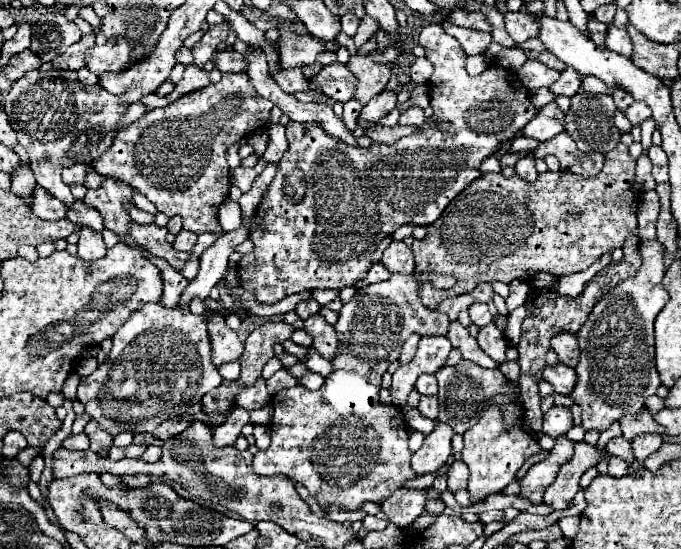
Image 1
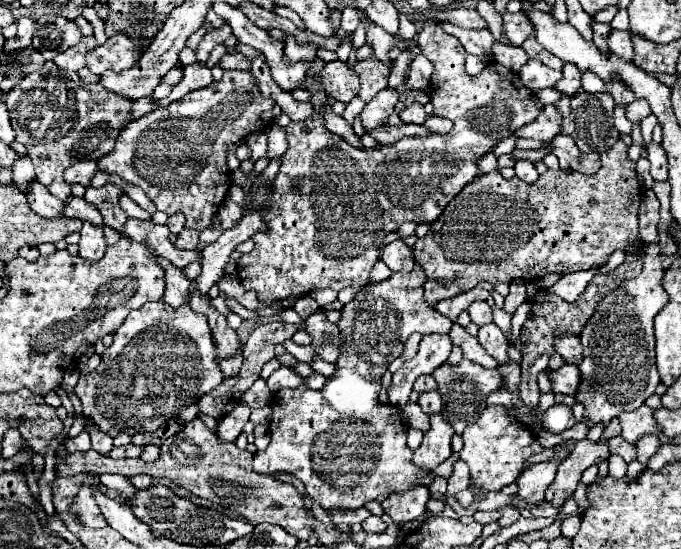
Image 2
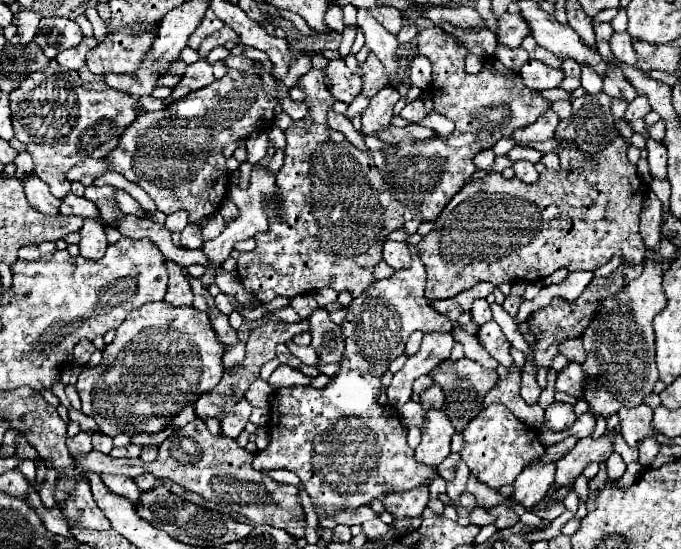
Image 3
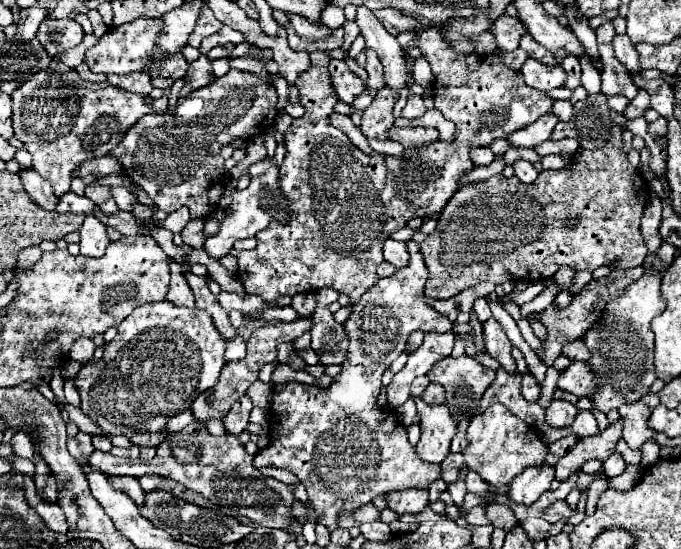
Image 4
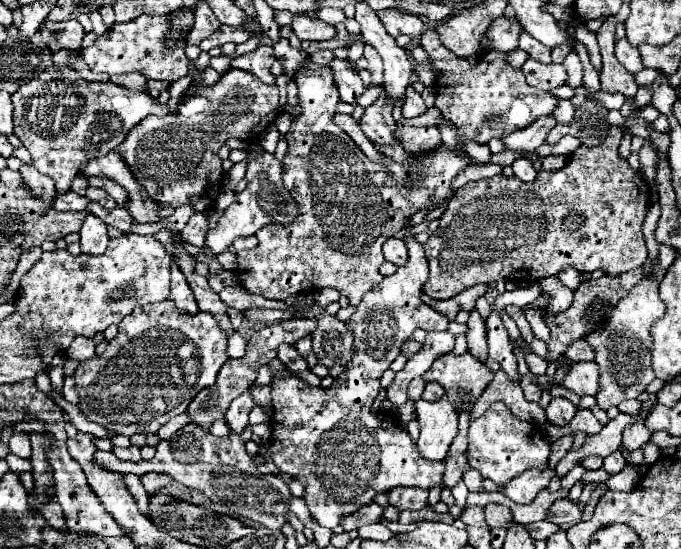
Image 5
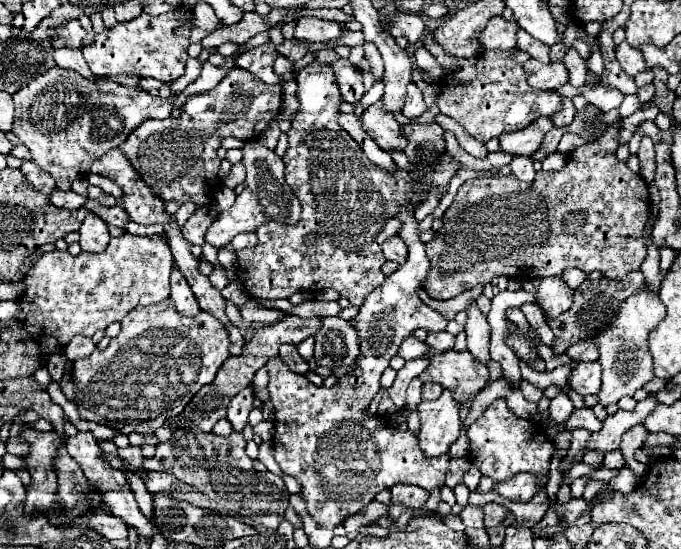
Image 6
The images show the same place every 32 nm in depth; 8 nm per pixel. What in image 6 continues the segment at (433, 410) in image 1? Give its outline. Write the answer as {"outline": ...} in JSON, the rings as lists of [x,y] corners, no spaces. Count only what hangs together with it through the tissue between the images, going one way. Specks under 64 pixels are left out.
{"outline":[[[428,382],[428,384],[424,384],[424,388],[422,388],[422,400],[436,400],[442,390],[444,390],[444,388],[442,388],[440,384]]]}

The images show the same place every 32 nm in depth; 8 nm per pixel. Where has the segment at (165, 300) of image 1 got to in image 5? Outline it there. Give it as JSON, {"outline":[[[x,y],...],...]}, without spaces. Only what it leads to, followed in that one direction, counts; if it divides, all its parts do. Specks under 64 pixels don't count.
{"outline":[[[172,262],[172,282],[170,282],[168,300],[172,300],[178,308],[184,308],[188,314],[196,314],[196,310],[198,310],[192,290],[190,290],[188,282],[184,280],[184,274],[180,272],[180,266],[176,262]]]}

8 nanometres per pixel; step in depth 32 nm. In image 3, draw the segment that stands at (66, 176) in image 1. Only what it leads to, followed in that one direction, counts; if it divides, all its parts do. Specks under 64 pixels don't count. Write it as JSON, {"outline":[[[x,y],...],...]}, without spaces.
{"outline":[[[84,160],[80,164],[76,164],[76,168],[70,168],[68,170],[68,180],[70,182],[82,182],[84,186],[90,186],[92,180],[98,176],[98,174],[104,174],[108,172],[108,164],[104,160]]]}

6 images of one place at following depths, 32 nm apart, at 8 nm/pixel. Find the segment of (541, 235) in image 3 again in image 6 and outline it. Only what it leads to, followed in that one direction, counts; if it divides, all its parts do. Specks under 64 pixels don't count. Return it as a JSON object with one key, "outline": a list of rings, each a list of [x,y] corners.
{"outline":[[[608,128],[596,144],[584,144],[570,152],[568,162],[560,172],[536,172],[532,184],[524,184],[516,180],[516,176],[492,176],[468,180],[460,186],[454,202],[442,216],[442,228],[426,244],[430,272],[424,290],[428,296],[448,300],[476,284],[490,284],[500,276],[524,282],[560,276],[566,268],[578,268],[586,274],[600,270],[608,278],[622,278],[632,270],[640,270],[640,264],[646,258],[642,232],[650,212],[648,184],[640,174],[634,174],[626,162],[616,158],[618,144],[620,130]]]}

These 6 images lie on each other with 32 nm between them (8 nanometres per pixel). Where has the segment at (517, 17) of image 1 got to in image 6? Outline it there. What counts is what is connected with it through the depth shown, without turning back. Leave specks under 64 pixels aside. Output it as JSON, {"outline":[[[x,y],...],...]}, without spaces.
{"outline":[[[496,16],[488,22],[478,40],[484,50],[512,50],[516,48],[518,28],[520,26],[516,20],[504,20],[502,16]]]}

